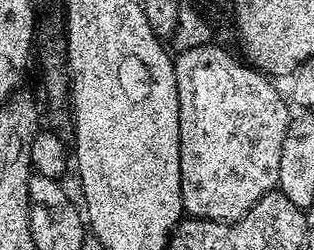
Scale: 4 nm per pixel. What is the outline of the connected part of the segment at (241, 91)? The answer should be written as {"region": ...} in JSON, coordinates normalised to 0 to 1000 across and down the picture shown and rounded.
{"region":[[[691,176],[583,196],[551,228],[570,380],[576,828],[602,868],[726,892],[787,860],[838,780],[885,752],[889,636],[927,456],[901,372],[895,392],[847,296],[777,240],[752,244]]]}

